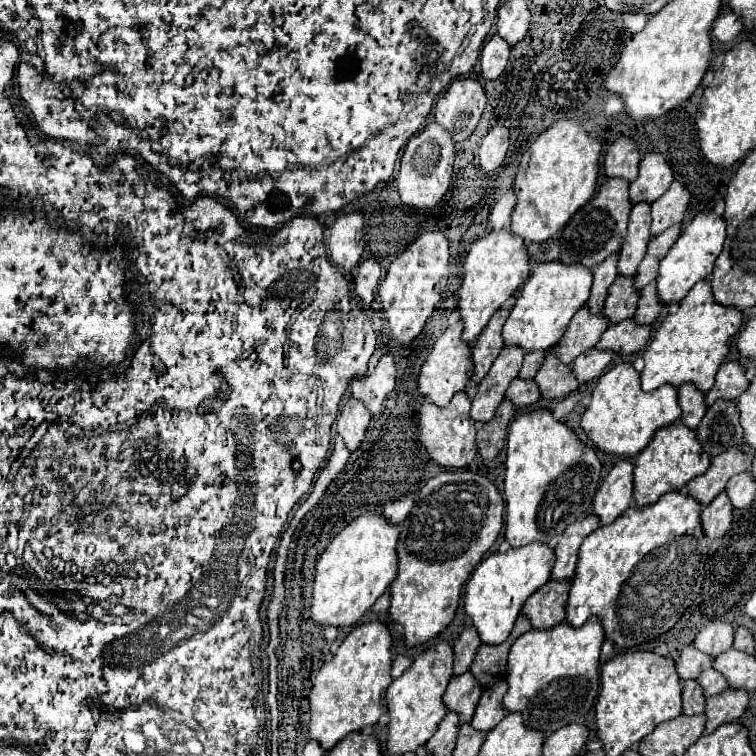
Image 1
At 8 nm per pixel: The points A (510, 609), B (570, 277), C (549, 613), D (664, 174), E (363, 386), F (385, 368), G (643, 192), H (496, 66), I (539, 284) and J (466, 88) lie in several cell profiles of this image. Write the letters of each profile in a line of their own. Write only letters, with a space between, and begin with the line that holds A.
A
B I
C
D G
E F
H
J

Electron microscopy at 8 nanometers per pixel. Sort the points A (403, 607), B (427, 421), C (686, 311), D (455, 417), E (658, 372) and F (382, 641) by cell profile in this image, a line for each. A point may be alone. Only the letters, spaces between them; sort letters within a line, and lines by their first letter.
A
B D
C E
F

